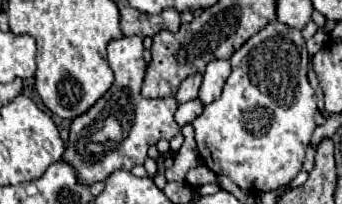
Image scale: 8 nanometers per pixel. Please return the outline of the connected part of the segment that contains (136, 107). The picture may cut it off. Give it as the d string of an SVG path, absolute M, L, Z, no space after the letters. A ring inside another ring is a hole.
M123 36L107 44L109 66L115 74L113 86L87 110L71 122L69 142L61 156L63 162L75 168L81 184L105 182L115 170L131 170L143 164L149 146L157 140L171 140L181 132L173 114L177 110L175 97L147 100L141 96L141 82L145 78L147 64L143 60L143 42L139 36Z

